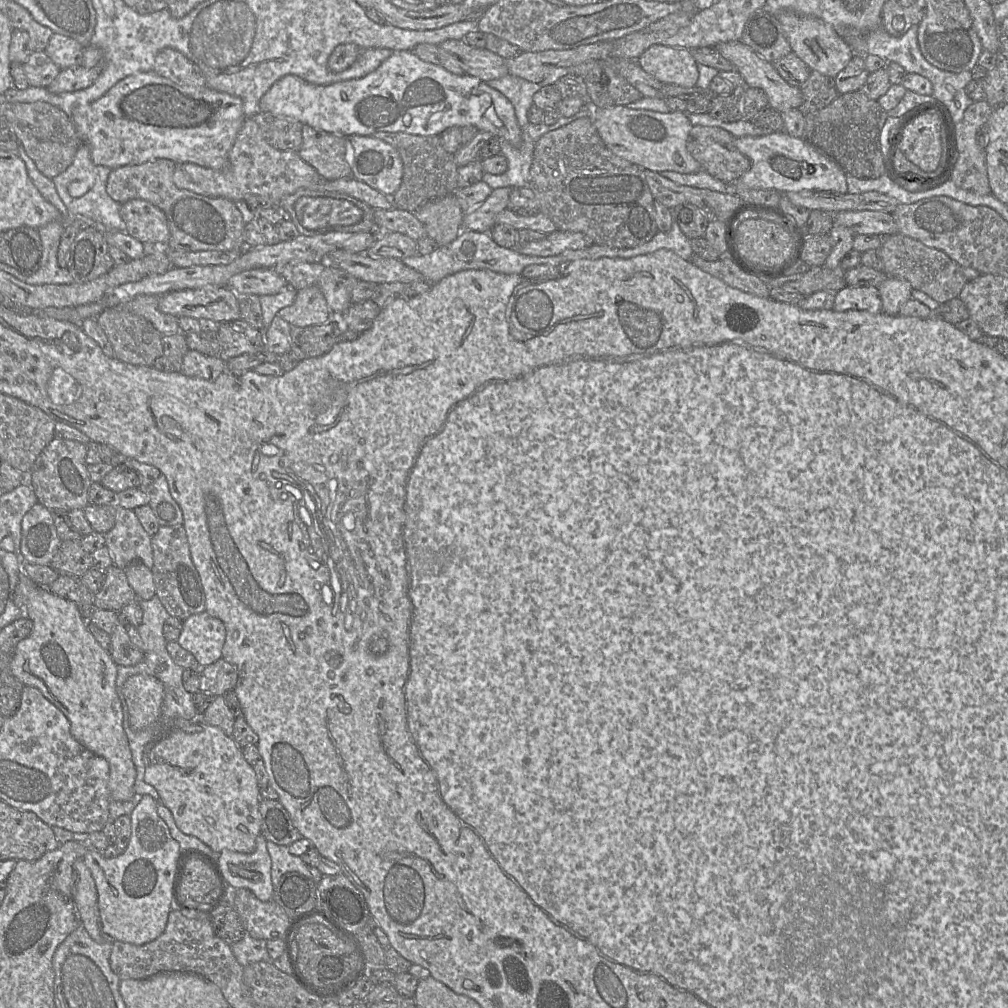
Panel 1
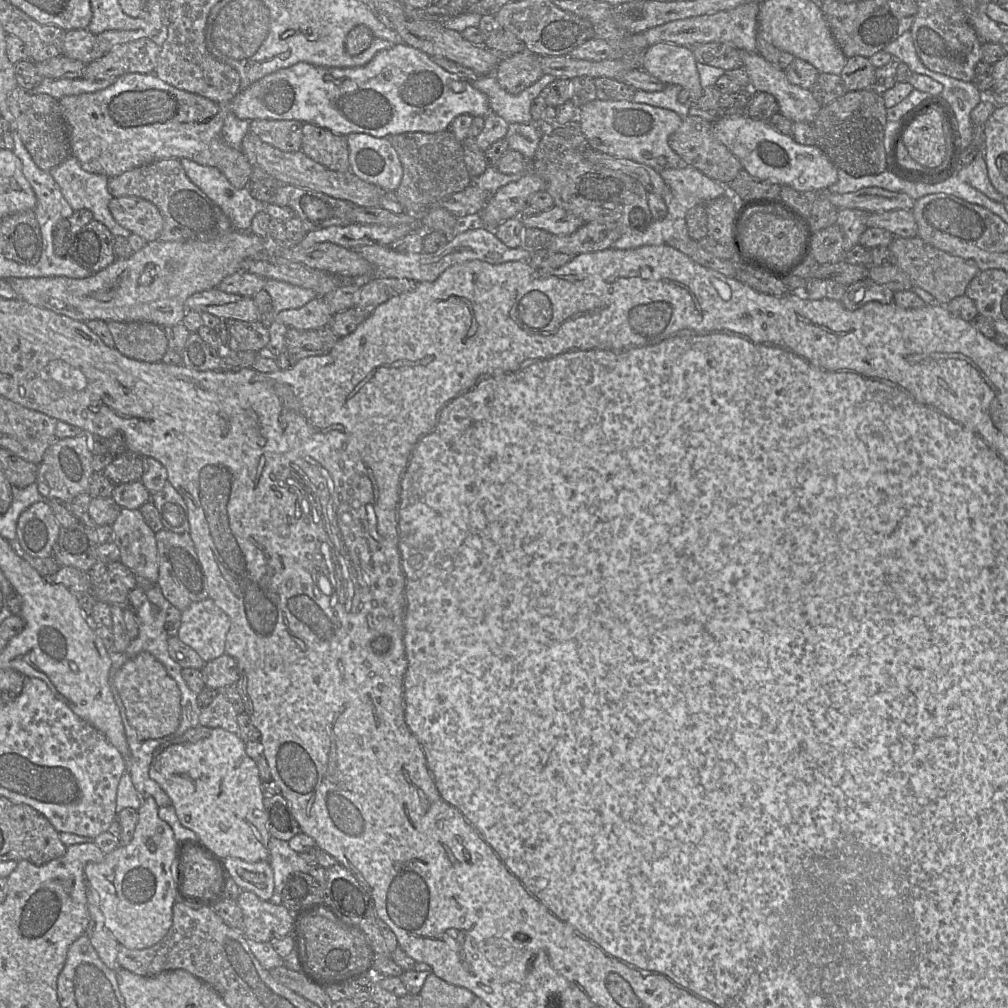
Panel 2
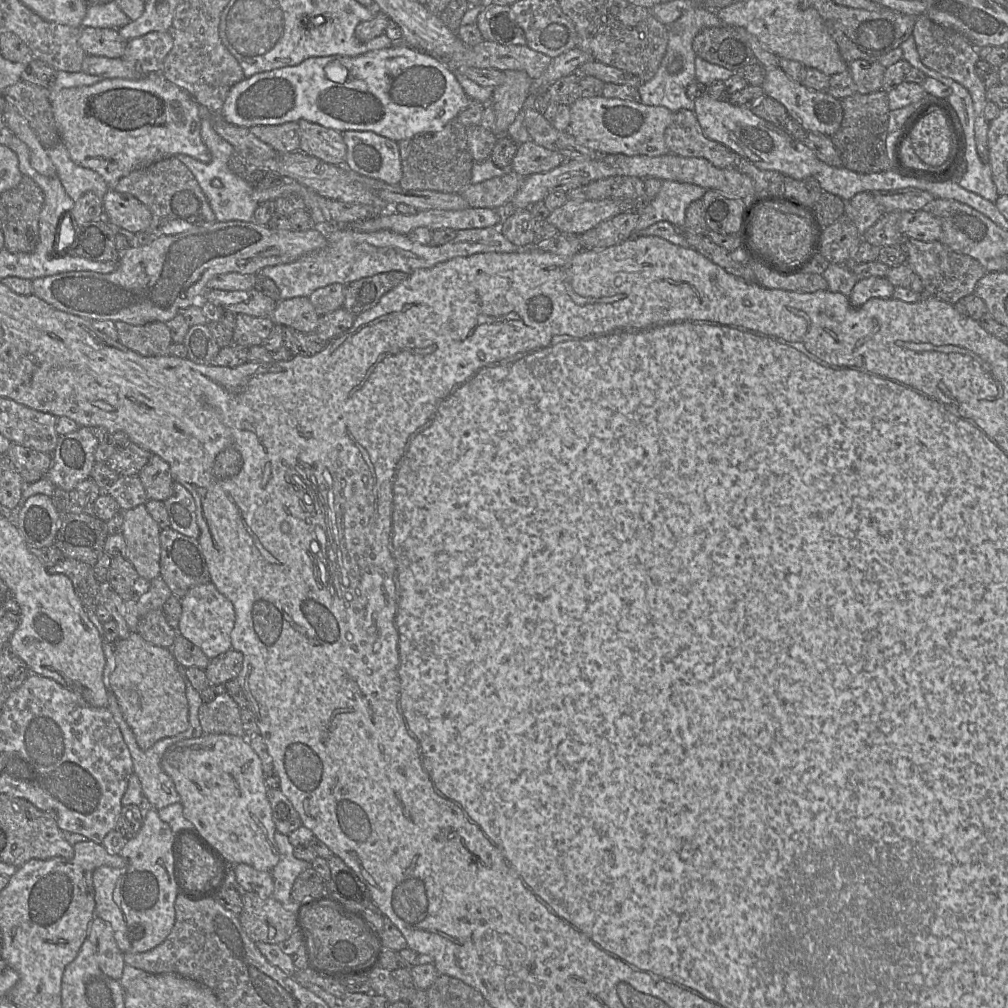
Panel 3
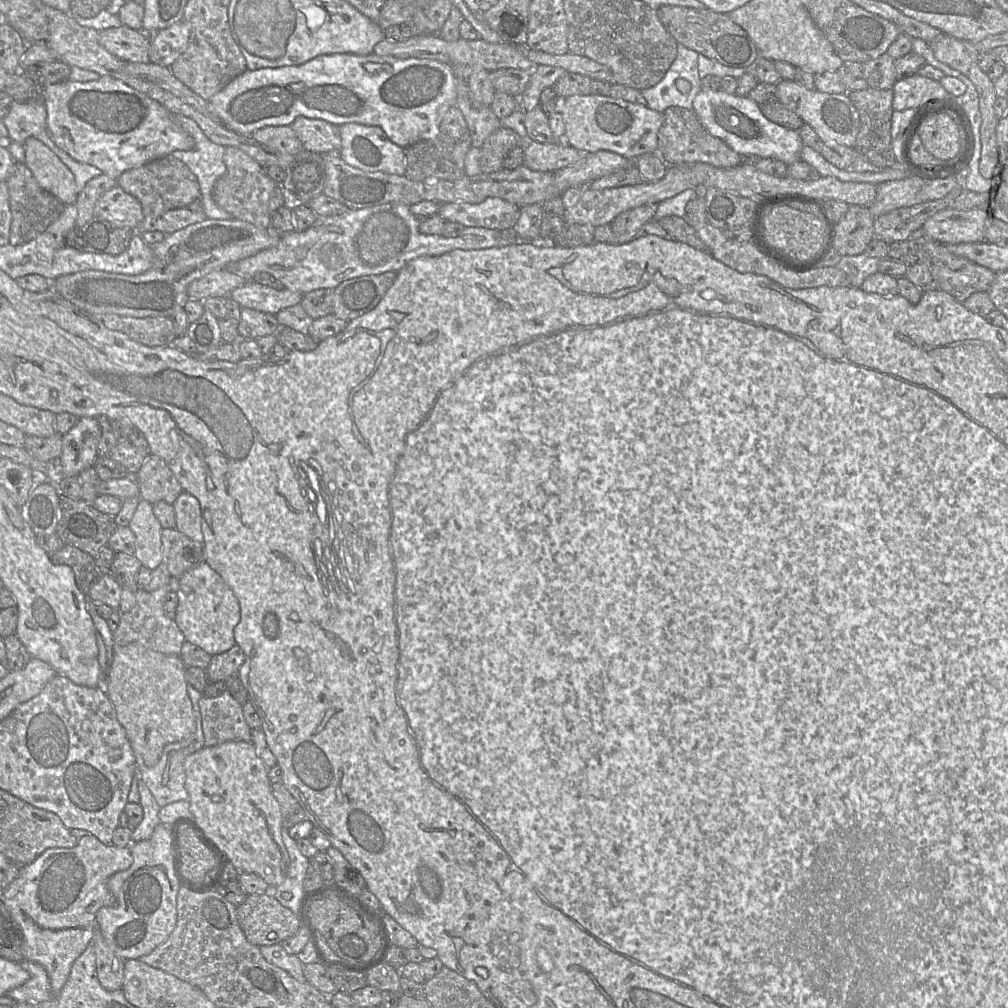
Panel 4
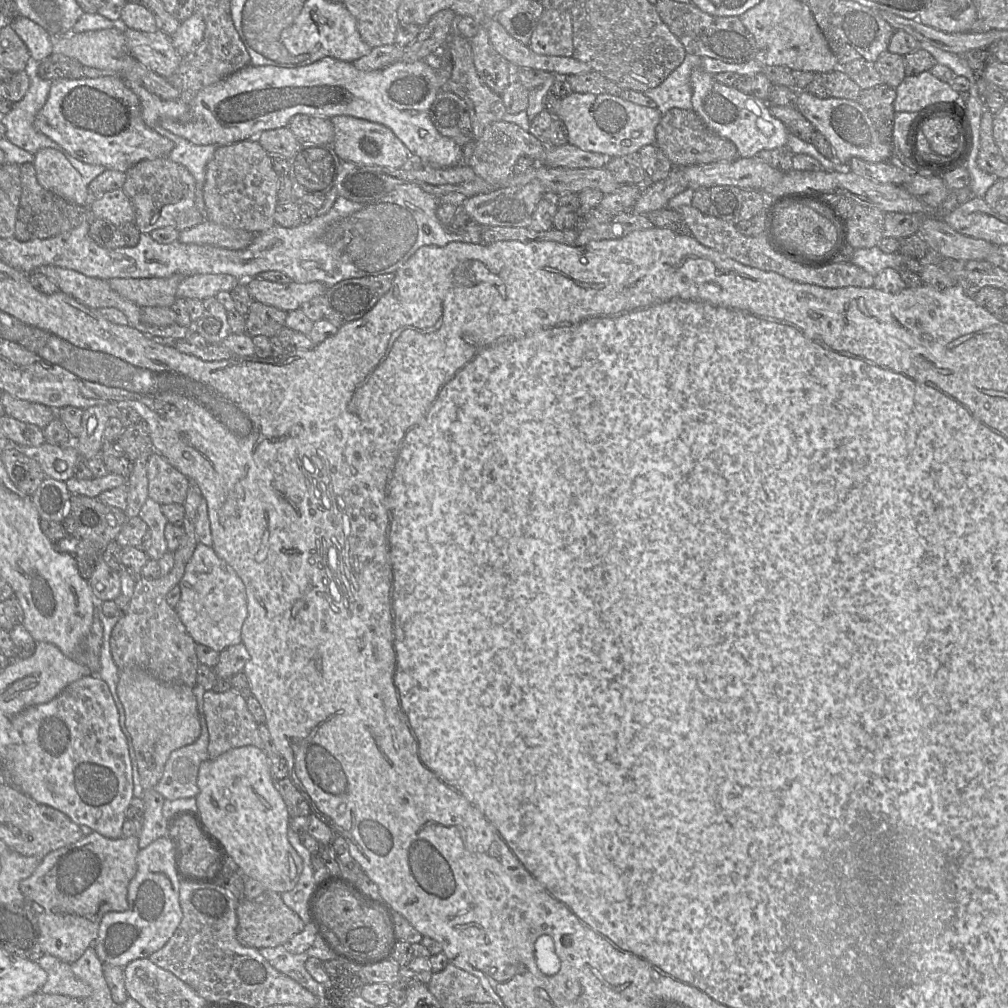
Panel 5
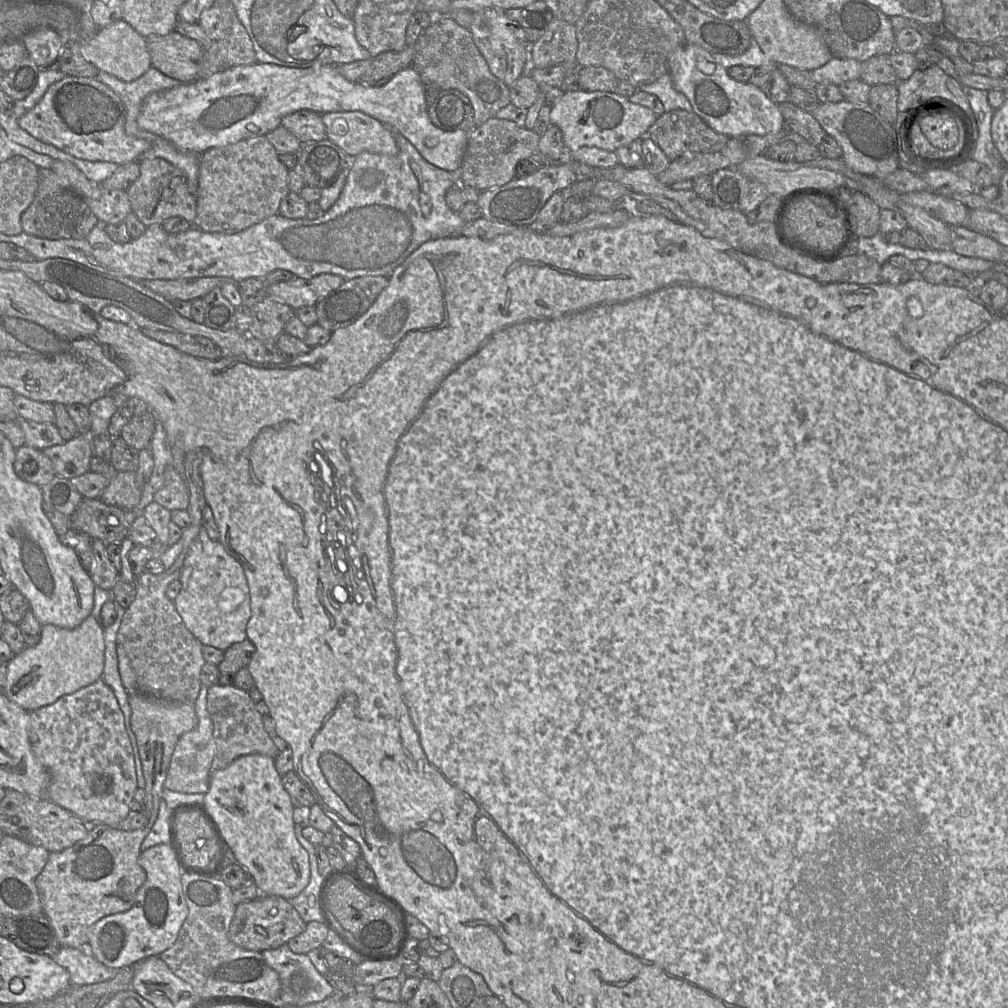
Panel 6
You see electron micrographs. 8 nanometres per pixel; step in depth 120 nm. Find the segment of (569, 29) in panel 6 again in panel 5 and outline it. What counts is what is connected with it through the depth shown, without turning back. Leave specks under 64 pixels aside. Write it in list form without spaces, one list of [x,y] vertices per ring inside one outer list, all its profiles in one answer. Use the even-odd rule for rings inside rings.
[[[544,9],[528,46],[537,54],[571,57],[573,27],[570,11]]]

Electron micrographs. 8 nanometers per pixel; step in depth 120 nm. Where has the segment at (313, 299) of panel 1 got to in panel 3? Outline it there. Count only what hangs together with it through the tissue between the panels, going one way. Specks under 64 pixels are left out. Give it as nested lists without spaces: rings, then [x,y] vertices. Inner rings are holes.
[[[308,297],[279,301],[270,317],[276,325],[303,333],[315,332],[320,318]]]

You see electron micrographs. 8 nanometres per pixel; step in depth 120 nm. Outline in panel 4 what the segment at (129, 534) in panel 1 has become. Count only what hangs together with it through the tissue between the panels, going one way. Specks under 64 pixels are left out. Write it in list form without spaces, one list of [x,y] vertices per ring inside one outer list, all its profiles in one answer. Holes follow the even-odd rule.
[[[141,499],[128,526],[136,536],[134,556],[141,562],[142,566],[154,570],[162,563],[162,526],[153,513],[152,505]]]

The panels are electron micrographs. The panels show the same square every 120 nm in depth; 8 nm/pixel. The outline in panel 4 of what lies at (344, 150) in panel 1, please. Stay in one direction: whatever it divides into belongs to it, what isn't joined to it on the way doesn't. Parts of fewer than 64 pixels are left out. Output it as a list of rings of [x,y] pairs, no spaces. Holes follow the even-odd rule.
[[[297,117],[291,124],[301,143],[307,151],[320,154],[338,154],[342,141],[339,126],[321,119]]]

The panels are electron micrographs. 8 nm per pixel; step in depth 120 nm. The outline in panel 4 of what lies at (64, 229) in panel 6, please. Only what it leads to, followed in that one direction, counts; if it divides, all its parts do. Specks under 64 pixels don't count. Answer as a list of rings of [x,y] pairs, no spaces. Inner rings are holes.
[[[15,163],[13,173],[6,181],[12,214],[9,244],[22,245],[32,241],[56,221],[63,212],[65,204],[39,186],[25,163]]]

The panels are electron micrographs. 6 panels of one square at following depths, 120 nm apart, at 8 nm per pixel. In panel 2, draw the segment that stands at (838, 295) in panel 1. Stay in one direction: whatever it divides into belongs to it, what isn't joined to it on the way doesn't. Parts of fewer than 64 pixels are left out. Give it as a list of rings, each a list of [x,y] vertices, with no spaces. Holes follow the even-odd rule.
[[[867,278],[848,286],[841,303],[846,309],[855,311],[870,302],[891,304],[894,293],[887,286],[879,285]]]

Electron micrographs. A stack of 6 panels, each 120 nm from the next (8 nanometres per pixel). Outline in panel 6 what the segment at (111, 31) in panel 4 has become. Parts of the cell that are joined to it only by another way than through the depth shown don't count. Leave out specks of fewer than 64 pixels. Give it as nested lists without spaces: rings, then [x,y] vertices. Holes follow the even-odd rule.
[[[176,31],[146,38],[152,67],[181,83],[199,79],[204,47]]]

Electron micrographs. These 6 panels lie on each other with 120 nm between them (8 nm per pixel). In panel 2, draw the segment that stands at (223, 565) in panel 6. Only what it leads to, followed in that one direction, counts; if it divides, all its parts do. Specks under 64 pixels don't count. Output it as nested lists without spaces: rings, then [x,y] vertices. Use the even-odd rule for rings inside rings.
[[[209,597],[181,612],[178,638],[208,662],[225,653],[230,619]]]

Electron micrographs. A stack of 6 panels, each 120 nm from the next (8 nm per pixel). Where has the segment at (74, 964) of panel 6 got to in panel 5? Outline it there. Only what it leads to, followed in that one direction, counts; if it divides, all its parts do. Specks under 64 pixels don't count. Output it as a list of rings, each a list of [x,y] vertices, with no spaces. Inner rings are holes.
[[[44,954],[36,961],[47,973],[47,981],[39,992],[44,994],[61,994],[74,998],[88,998],[92,989],[75,976],[71,964]]]

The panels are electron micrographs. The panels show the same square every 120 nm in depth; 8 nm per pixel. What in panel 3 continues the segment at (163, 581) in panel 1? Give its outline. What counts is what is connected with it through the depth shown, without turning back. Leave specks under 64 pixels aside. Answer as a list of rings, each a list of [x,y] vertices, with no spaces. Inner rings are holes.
[[[171,527],[160,531],[160,576],[170,588],[172,595],[182,599],[195,586],[211,581],[198,539],[181,534]]]

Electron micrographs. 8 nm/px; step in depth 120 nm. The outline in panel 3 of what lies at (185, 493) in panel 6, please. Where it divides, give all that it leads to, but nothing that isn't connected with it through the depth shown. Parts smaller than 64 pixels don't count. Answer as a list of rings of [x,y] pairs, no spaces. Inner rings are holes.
[[[151,455],[146,466],[138,475],[148,500],[165,501],[174,493],[174,479],[167,462]]]

